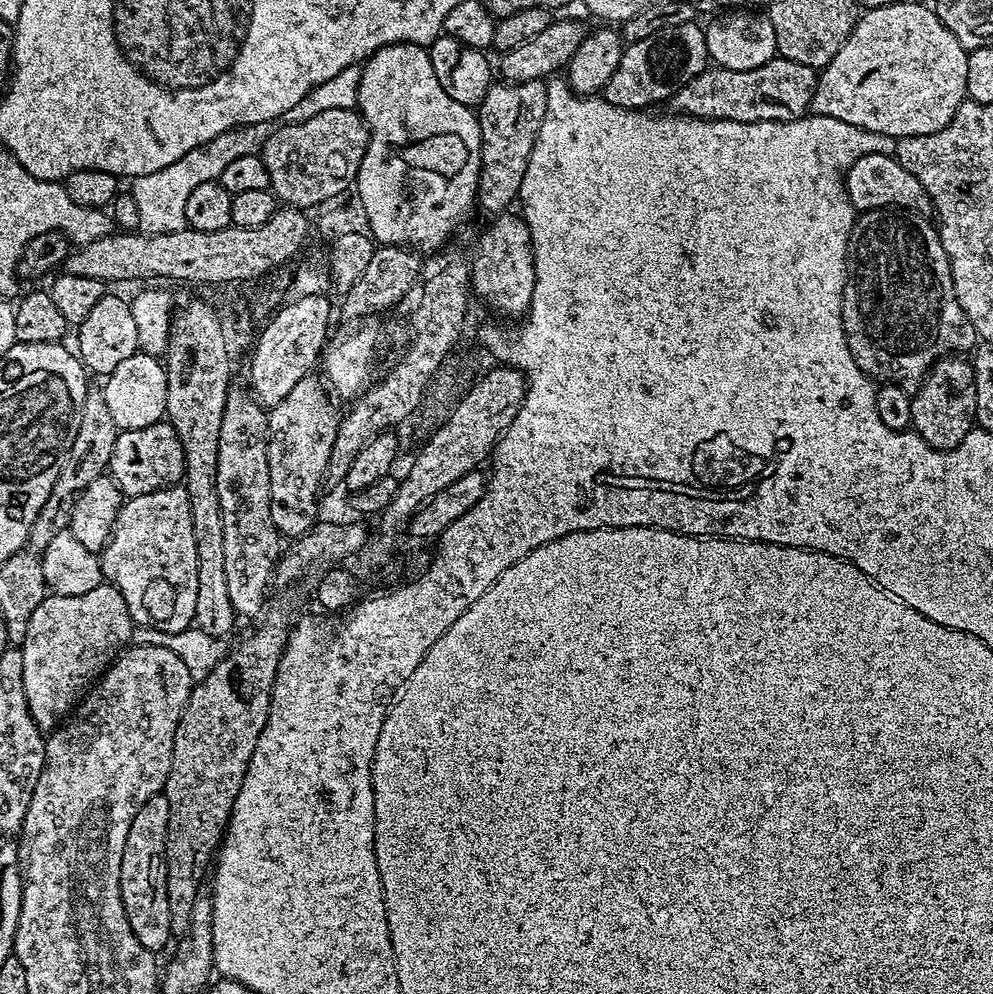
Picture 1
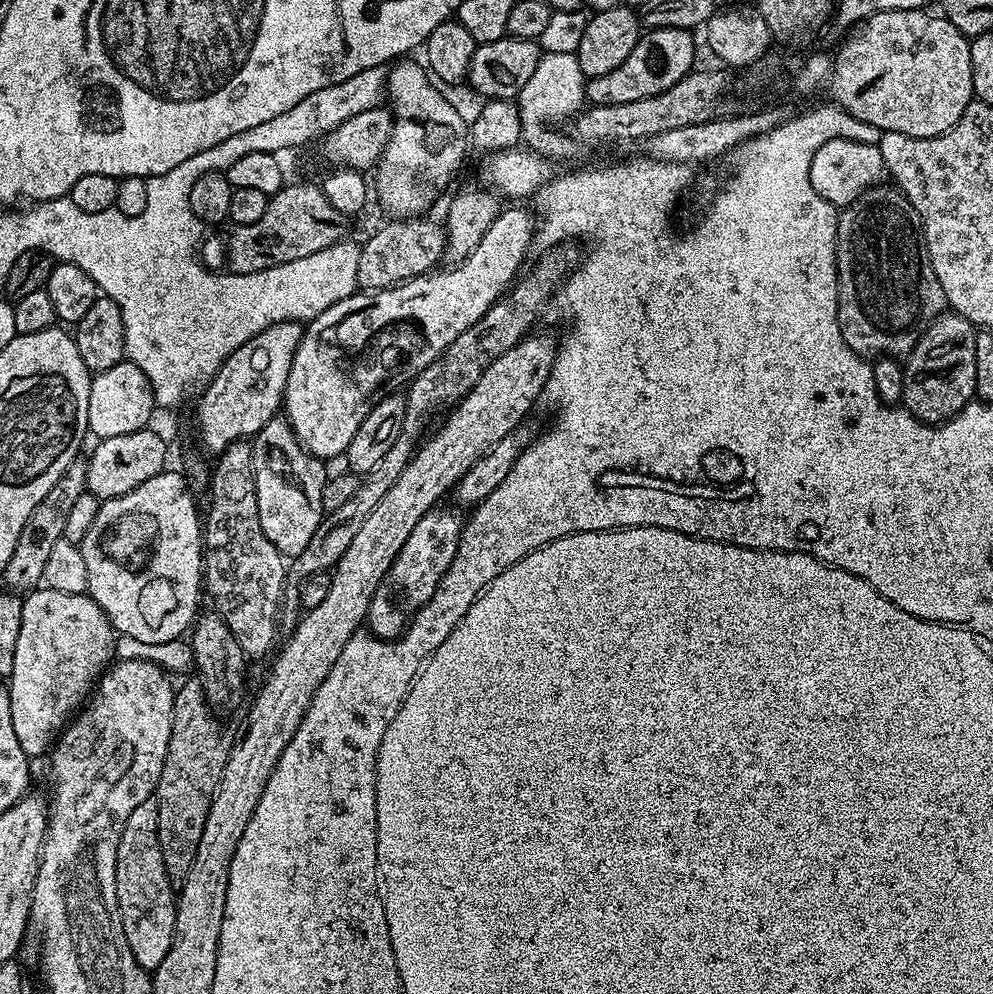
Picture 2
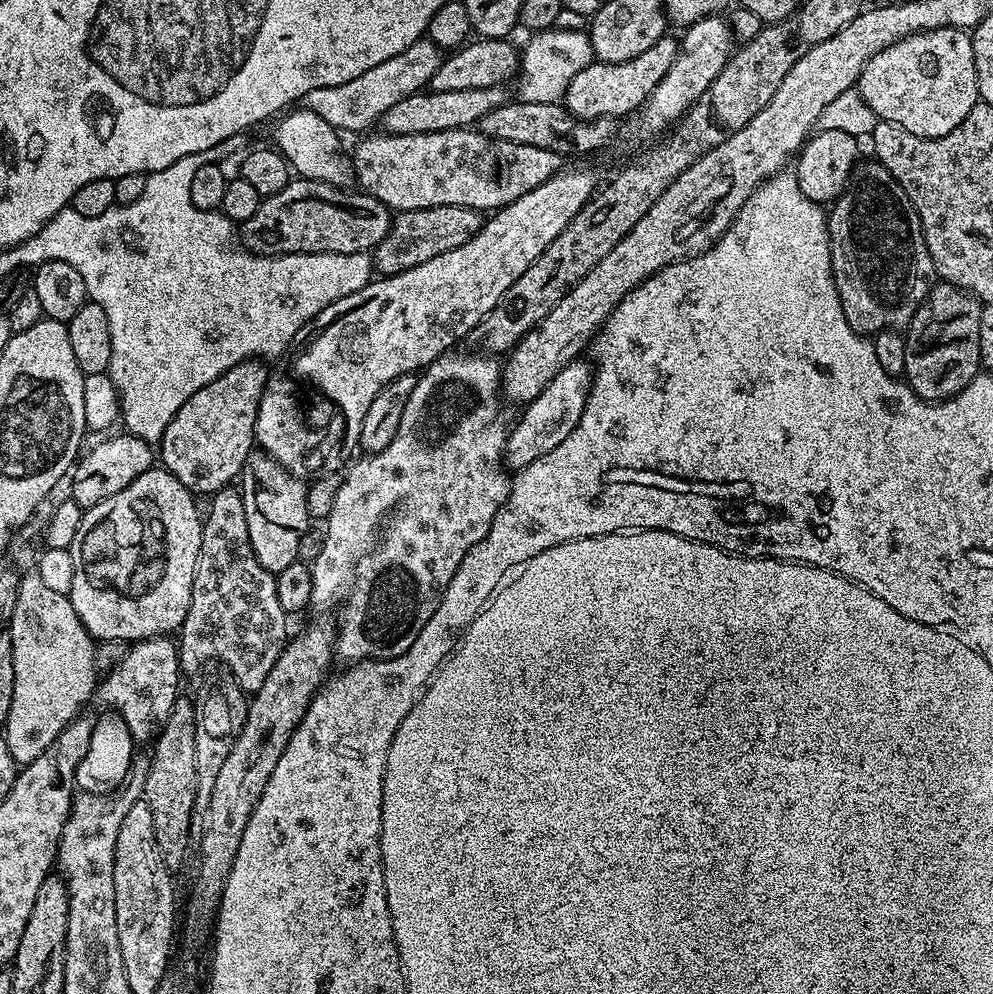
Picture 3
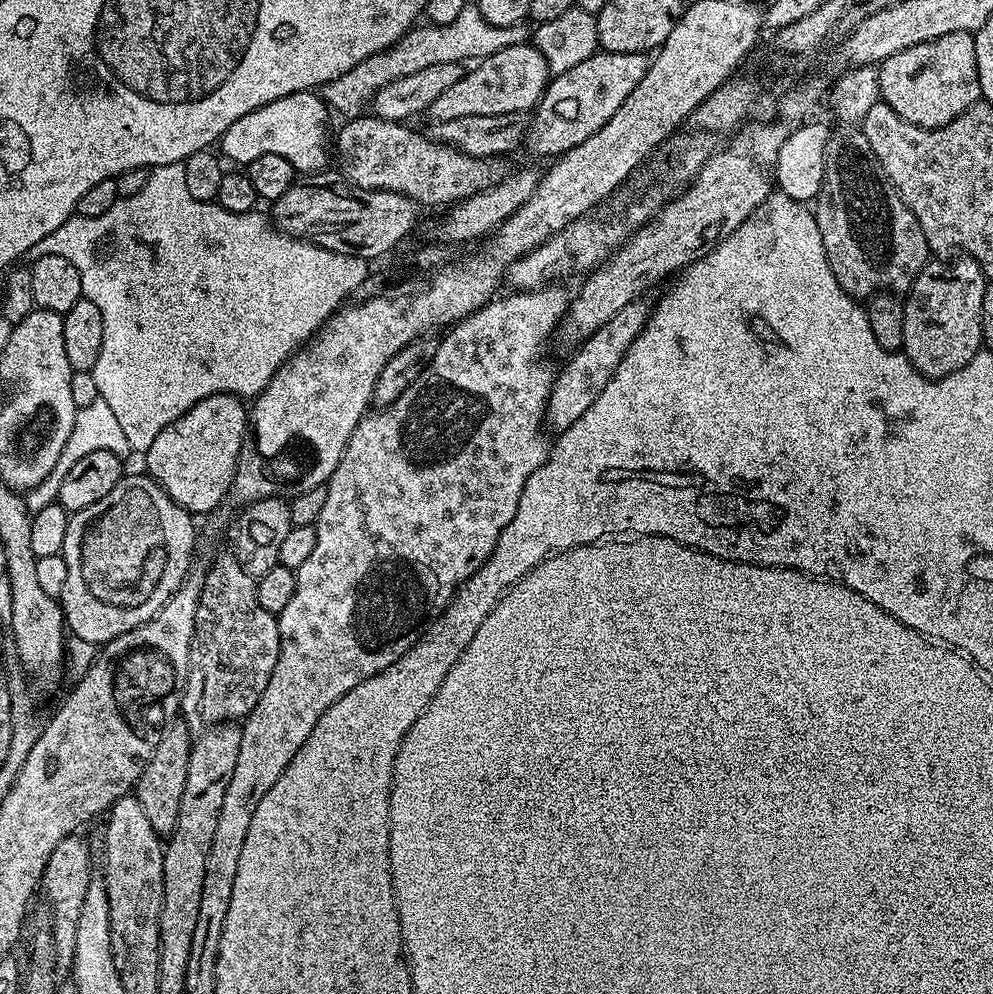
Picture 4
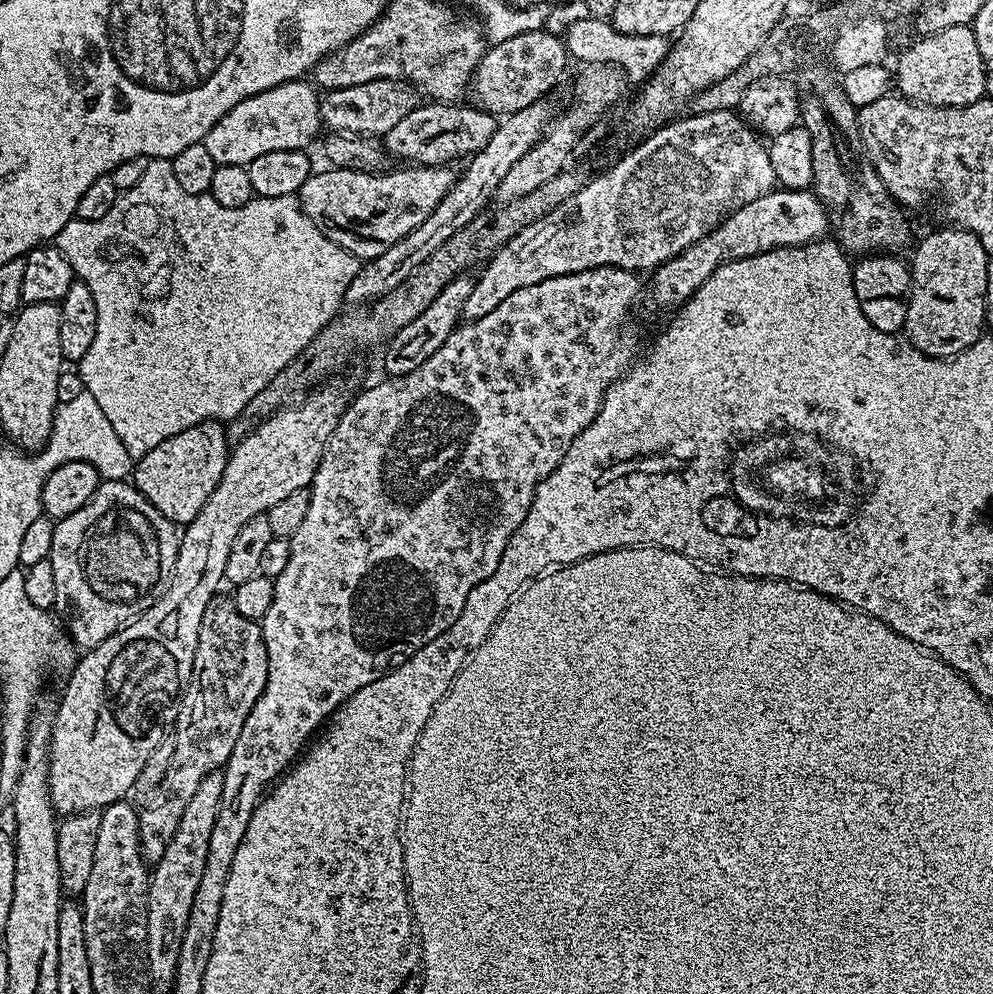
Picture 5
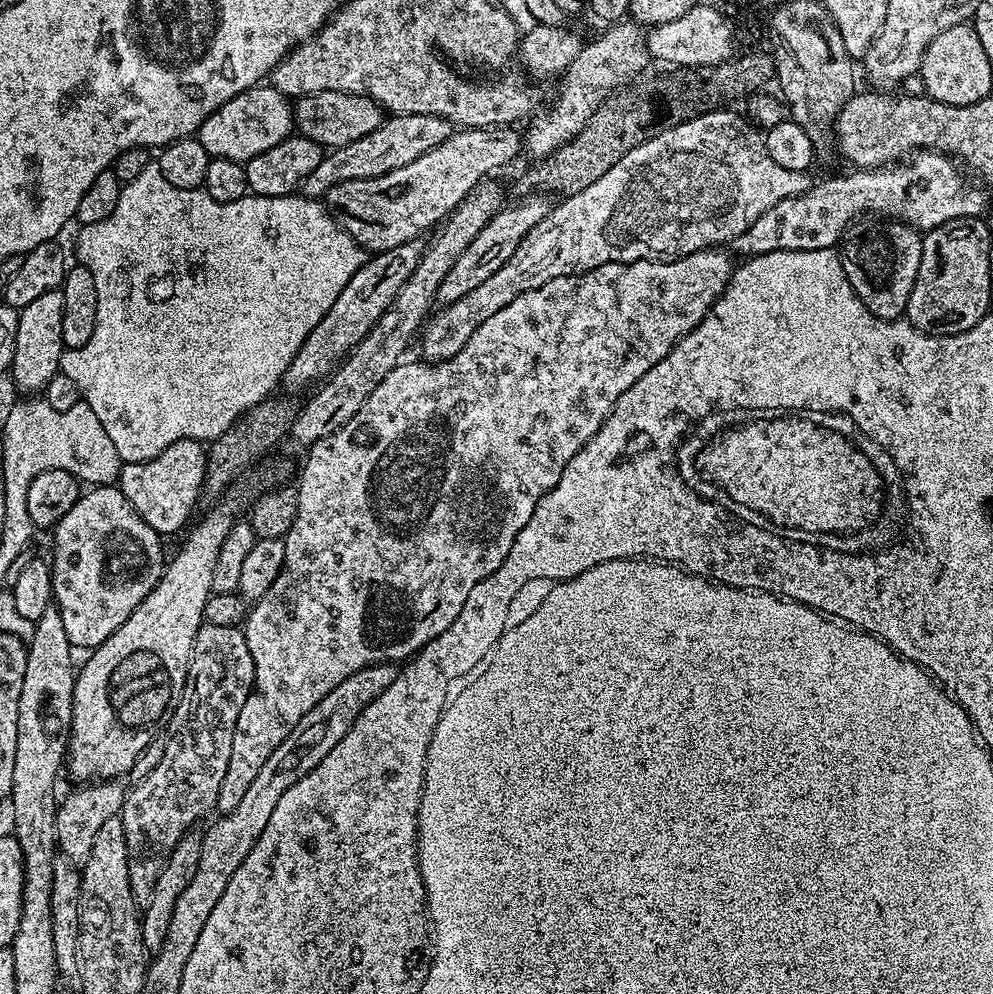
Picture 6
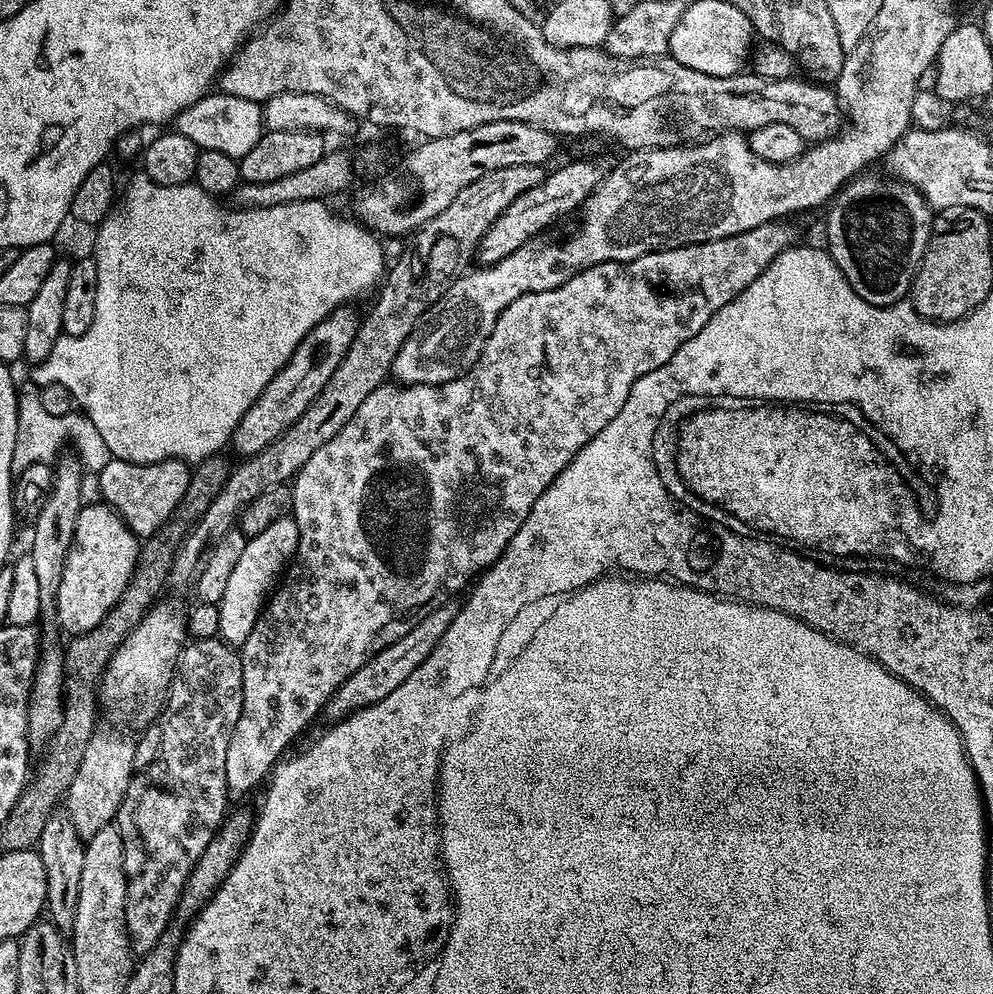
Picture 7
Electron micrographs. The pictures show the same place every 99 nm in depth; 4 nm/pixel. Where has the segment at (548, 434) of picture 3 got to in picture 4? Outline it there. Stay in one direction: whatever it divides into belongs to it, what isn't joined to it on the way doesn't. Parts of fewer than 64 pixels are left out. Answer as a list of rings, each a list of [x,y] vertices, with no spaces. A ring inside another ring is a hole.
[[[639,298],[622,306],[613,318],[600,327],[594,334],[583,341],[578,347],[578,351],[568,362],[568,364],[555,375],[552,381],[552,392],[548,396],[548,410],[546,413],[546,424],[549,429],[553,428],[553,433],[563,434],[567,428],[574,426],[590,406],[594,406],[594,401],[598,399],[598,394],[606,390],[606,383],[613,377],[617,366],[621,364],[625,350],[632,344],[634,338],[644,329],[645,323],[650,315],[650,306]]]

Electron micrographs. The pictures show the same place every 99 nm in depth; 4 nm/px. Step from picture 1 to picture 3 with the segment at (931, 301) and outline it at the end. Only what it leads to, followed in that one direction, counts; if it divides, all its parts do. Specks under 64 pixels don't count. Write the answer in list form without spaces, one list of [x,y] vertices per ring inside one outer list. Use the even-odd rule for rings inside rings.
[[[869,158],[865,164],[864,161],[857,163],[848,178],[848,187],[831,201],[826,219],[832,251],[832,277],[846,322],[850,322],[854,331],[861,334],[887,332],[897,326],[907,326],[915,318],[918,306],[927,298],[936,268],[932,265],[918,214],[900,183],[875,159]]]

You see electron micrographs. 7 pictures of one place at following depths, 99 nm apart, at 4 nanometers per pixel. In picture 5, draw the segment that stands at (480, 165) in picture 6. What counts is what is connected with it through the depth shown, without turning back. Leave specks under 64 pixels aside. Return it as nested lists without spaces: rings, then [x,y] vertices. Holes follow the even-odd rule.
[[[333,166],[325,167],[325,169],[325,172],[313,171],[312,175],[306,178],[306,182],[302,182],[298,193],[300,208],[306,214],[306,218],[310,218],[310,222],[314,222],[314,226],[320,228],[322,234],[326,234],[326,238],[330,238],[330,242],[338,242],[338,246],[342,246],[342,250],[354,254],[361,262],[378,258],[378,254],[386,254],[386,250],[390,250],[390,246],[394,246],[394,242],[406,238],[406,234],[410,234],[410,230],[414,230],[414,226],[418,226],[418,222],[426,222],[426,218],[430,218],[430,210],[434,210],[434,206],[438,206],[438,202],[442,202],[442,198],[448,193],[450,186],[457,178],[457,173],[451,172],[451,167],[448,166],[400,166],[397,172],[388,172],[389,170],[361,172],[354,168]]]

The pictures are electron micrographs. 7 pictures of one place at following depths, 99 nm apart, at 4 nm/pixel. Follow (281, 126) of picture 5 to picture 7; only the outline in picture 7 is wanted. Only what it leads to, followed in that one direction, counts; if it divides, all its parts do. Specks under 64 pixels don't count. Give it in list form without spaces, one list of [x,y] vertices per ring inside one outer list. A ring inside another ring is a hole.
[[[216,90],[194,102],[186,110],[176,115],[175,131],[181,132],[190,142],[194,142],[201,150],[219,150],[221,154],[242,157],[264,135],[264,113],[261,105],[254,100],[238,98]]]

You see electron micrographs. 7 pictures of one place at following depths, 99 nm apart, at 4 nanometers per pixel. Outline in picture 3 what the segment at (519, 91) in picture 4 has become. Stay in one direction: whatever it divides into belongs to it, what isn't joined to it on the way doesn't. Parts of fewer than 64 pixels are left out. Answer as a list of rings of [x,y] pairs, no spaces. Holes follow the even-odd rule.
[[[497,86],[482,90],[446,90],[445,92],[429,91],[428,96],[417,94],[402,98],[402,102],[390,106],[382,117],[383,131],[390,135],[416,135],[427,132],[450,131],[455,128],[467,129],[479,125],[480,119],[490,110],[506,103],[505,89]]]

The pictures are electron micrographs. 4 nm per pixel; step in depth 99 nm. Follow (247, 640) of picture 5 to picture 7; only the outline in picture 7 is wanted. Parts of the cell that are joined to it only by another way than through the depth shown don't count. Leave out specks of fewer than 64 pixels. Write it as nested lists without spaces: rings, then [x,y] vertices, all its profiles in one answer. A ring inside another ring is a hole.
[[[219,638],[192,640],[185,643],[184,650],[180,653],[179,660],[176,661],[176,670],[172,678],[172,684],[168,687],[168,698],[164,705],[164,711],[158,720],[158,723],[162,726],[160,753],[157,754],[154,762],[147,770],[136,772],[133,775],[130,786],[122,798],[122,806],[118,810],[114,821],[117,830],[122,834],[122,858],[124,859],[124,873],[126,874],[126,930],[128,931],[130,946],[137,957],[144,956],[150,950],[154,950],[158,938],[162,938],[162,934],[166,931],[168,925],[173,923],[182,890],[186,886],[198,858],[202,858],[206,846],[210,846],[216,829],[223,824],[225,815],[229,811],[230,797],[226,786],[226,750],[230,746],[232,731],[240,717],[243,701],[242,662],[240,661],[239,651],[233,645],[225,644]]]

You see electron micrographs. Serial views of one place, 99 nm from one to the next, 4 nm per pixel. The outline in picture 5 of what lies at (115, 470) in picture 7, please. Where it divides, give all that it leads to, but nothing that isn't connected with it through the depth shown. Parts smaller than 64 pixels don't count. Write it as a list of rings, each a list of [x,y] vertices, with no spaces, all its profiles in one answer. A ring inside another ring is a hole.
[[[204,420],[166,438],[166,442],[158,442],[150,454],[135,461],[130,480],[166,519],[177,526],[186,526],[206,506],[206,498],[214,494],[222,470],[226,470],[229,451],[225,425],[218,420]]]

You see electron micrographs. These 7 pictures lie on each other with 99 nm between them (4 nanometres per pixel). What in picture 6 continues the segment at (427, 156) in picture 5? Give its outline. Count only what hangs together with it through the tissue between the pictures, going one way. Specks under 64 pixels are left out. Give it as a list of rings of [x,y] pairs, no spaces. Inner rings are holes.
[[[399,114],[389,115],[378,126],[378,130],[370,130],[366,138],[358,138],[358,142],[350,142],[341,148],[333,148],[318,162],[318,167],[306,174],[299,191],[309,198],[324,198],[329,188],[338,182],[378,178],[382,174],[390,174],[390,170],[398,170],[398,166],[406,166],[420,158],[424,152],[437,148],[452,136],[454,125],[446,118],[434,114]]]

